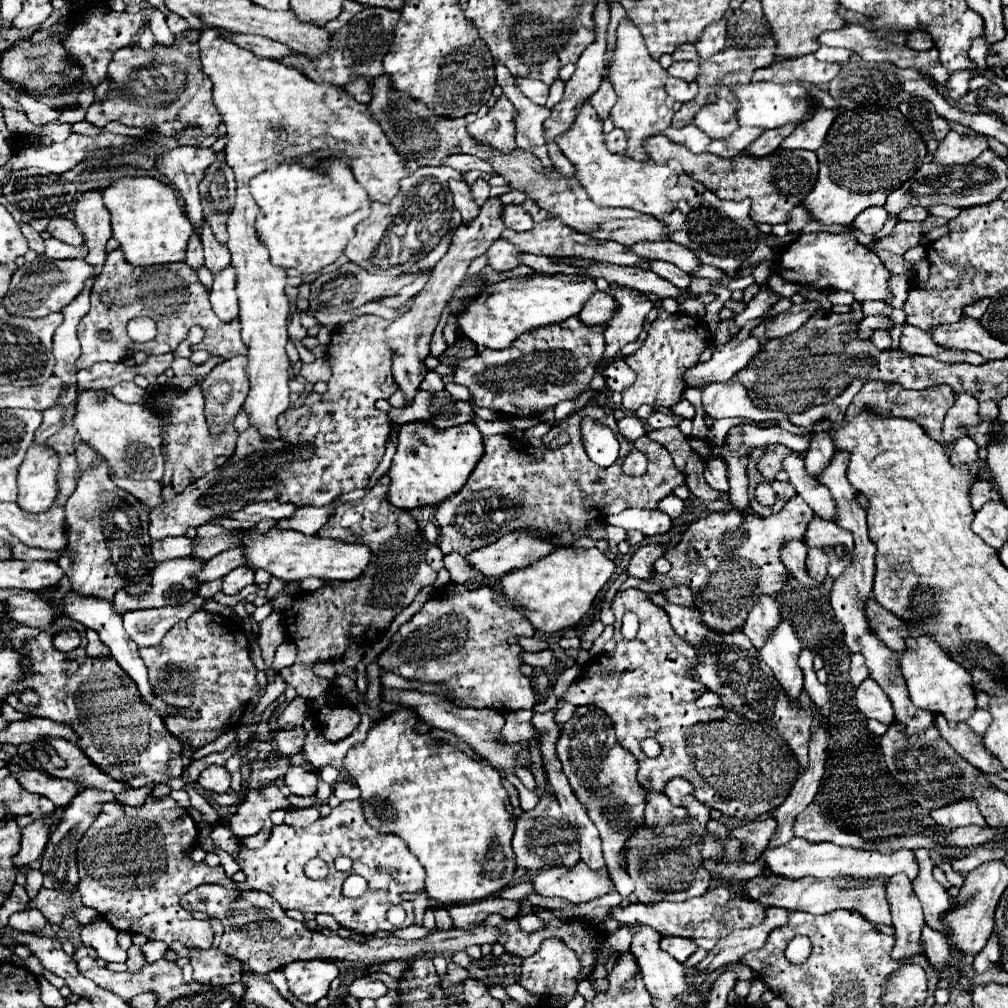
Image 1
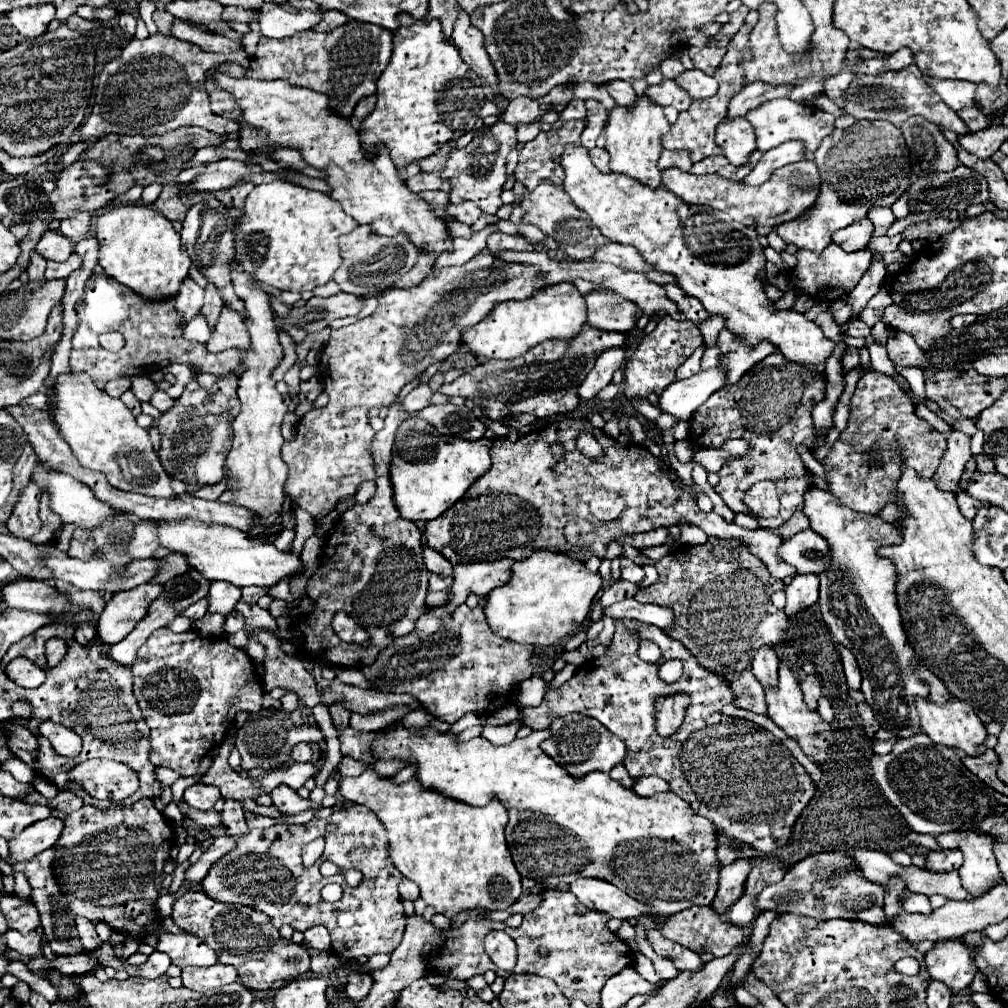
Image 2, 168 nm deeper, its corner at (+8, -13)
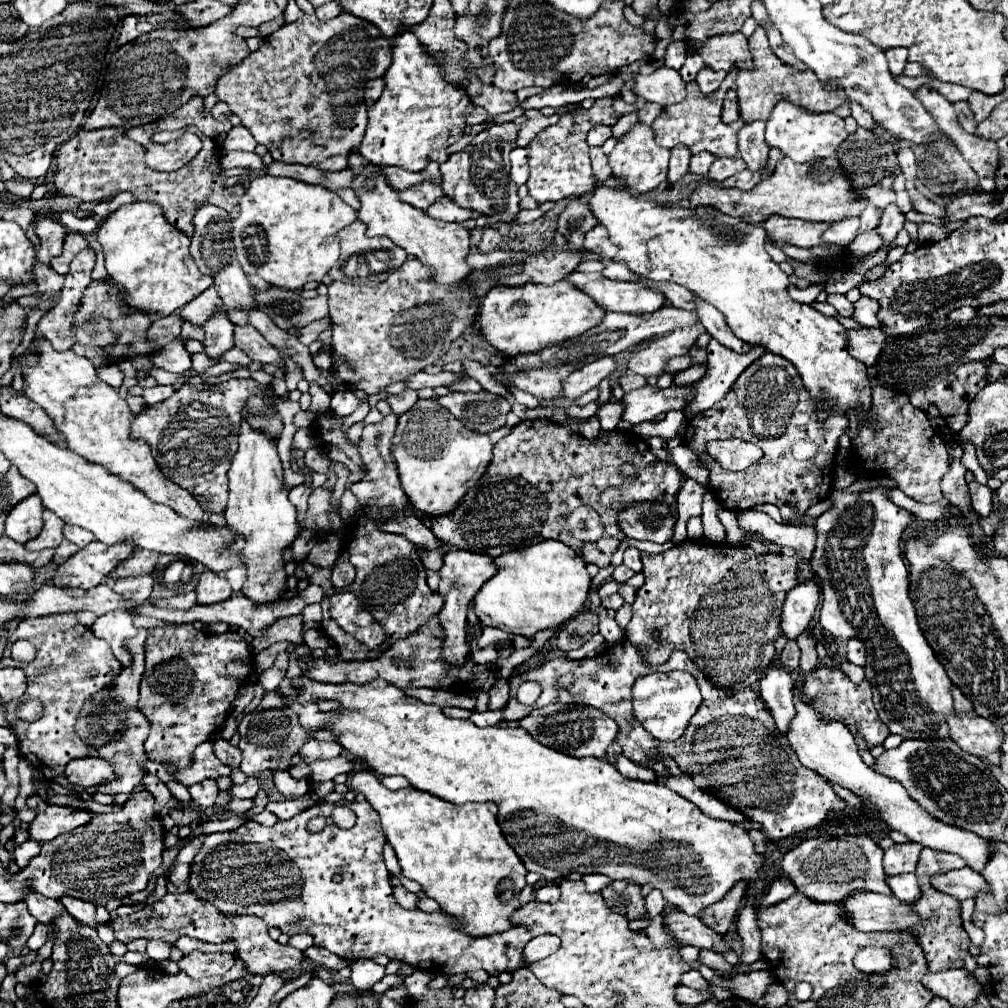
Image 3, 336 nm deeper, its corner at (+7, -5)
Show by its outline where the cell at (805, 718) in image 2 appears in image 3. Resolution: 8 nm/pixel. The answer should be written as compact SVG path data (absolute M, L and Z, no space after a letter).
M794 690L794 706L796 706L796 716L794 716L794 720L790 720L786 738L806 768L810 768L810 770L822 774L826 780L836 782L836 784L852 790L854 794L862 796L872 808L882 812L884 822L892 830L906 834L912 842L918 842L932 850L958 854L976 872L980 872L984 868L984 864L990 856L990 844L984 838L976 836L974 832L966 832L962 828L942 824L940 820L932 818L928 812L922 812L922 808L906 794L902 784L898 784L898 782L874 772L870 766L866 766L858 754L858 746L856 746L852 734L848 732L848 728L842 722L834 722L834 720L826 722L810 706L810 702L802 700L800 690Z

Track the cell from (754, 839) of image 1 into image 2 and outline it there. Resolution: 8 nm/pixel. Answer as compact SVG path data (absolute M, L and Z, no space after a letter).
M743 858L721 868L719 890L717 890L717 896L711 904L717 914L725 914L727 908L739 900L739 896L743 894L745 880L747 880L749 872L751 872L751 860L743 860Z

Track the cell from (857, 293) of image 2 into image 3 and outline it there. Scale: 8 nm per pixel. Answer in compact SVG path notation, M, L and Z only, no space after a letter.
M888 204L884 208L884 214L882 214L882 220L878 224L878 234L884 238L886 244L892 244L894 238L898 236L898 232L902 230L904 226L904 214L898 210L896 204Z

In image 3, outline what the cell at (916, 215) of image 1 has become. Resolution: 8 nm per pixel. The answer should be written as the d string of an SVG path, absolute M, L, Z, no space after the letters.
M868 202L862 216L860 216L860 230L874 230L878 226L880 216L882 216L882 210Z

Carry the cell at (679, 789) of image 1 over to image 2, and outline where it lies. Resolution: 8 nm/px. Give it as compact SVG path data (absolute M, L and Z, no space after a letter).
M647 776L647 778L641 778L641 780L635 780L633 782L633 790L639 794L639 796L653 796L653 794L659 794L659 792L665 792L669 790L667 788L669 784L665 784L661 778L657 776Z

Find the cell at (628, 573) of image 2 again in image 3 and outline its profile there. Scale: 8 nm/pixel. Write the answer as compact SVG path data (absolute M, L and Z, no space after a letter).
M628 548L624 552L624 564L634 570L634 572L642 572L642 560L640 560L640 552L636 548Z

